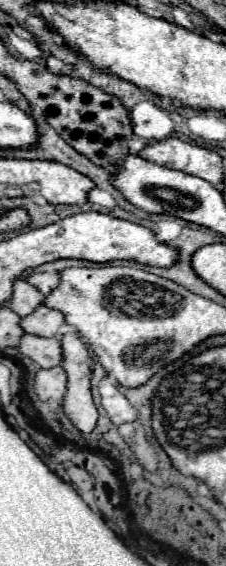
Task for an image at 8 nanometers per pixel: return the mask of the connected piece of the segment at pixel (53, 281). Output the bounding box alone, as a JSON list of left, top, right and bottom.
[27,272,57,294]

